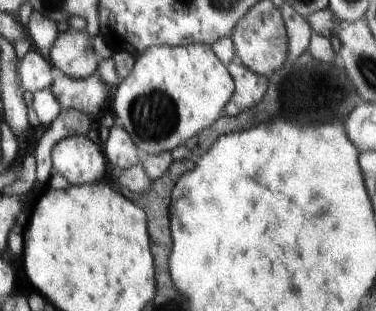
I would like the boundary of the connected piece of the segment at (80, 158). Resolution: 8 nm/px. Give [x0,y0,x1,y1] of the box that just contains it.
[51,135,105,186]

